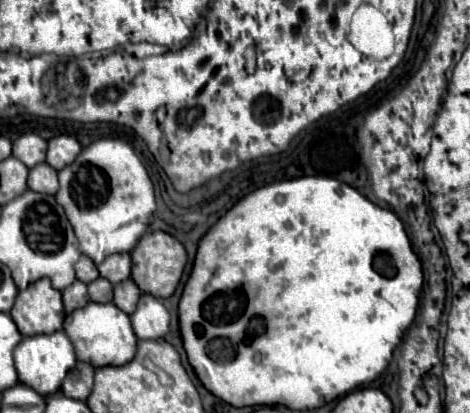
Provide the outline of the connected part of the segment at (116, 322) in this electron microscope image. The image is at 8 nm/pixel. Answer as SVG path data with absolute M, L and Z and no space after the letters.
M88 302L84 308L70 312L64 320L64 332L68 334L68 338L76 350L76 358L86 364L92 364L94 368L122 366L122 364L130 362L136 354L138 338L132 330L130 318L126 312L122 312L114 304Z

